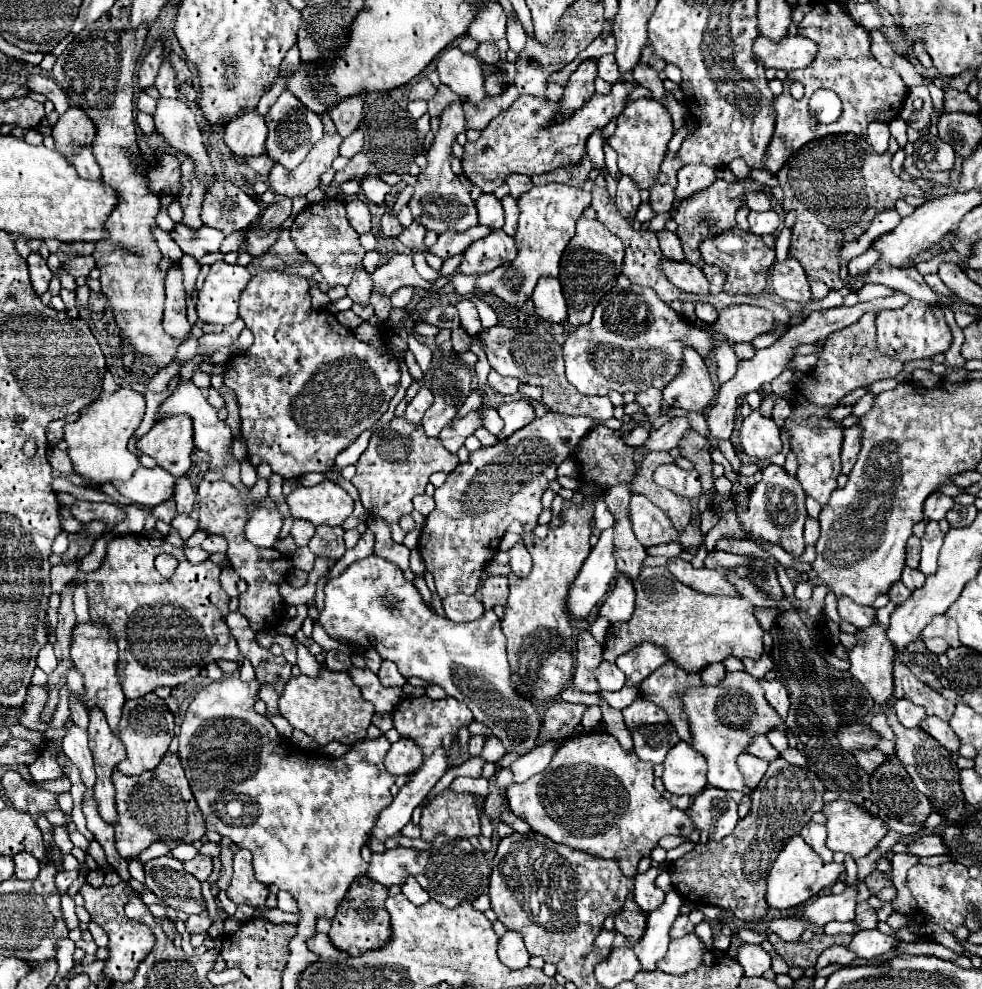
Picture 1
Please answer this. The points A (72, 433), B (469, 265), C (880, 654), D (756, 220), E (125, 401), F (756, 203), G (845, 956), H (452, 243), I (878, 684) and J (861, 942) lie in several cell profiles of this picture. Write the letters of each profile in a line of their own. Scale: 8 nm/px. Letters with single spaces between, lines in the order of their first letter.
A E
B
C I
D
F
G
H
J

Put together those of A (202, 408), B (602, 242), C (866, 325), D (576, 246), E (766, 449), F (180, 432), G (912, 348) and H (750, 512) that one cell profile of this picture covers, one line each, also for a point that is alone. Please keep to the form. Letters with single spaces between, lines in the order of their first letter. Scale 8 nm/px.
A
B D
C
E
F
G
H

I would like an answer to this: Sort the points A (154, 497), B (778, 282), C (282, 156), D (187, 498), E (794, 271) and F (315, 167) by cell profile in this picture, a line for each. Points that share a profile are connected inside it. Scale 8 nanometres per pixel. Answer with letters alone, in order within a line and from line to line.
A
B E
C
D
F

